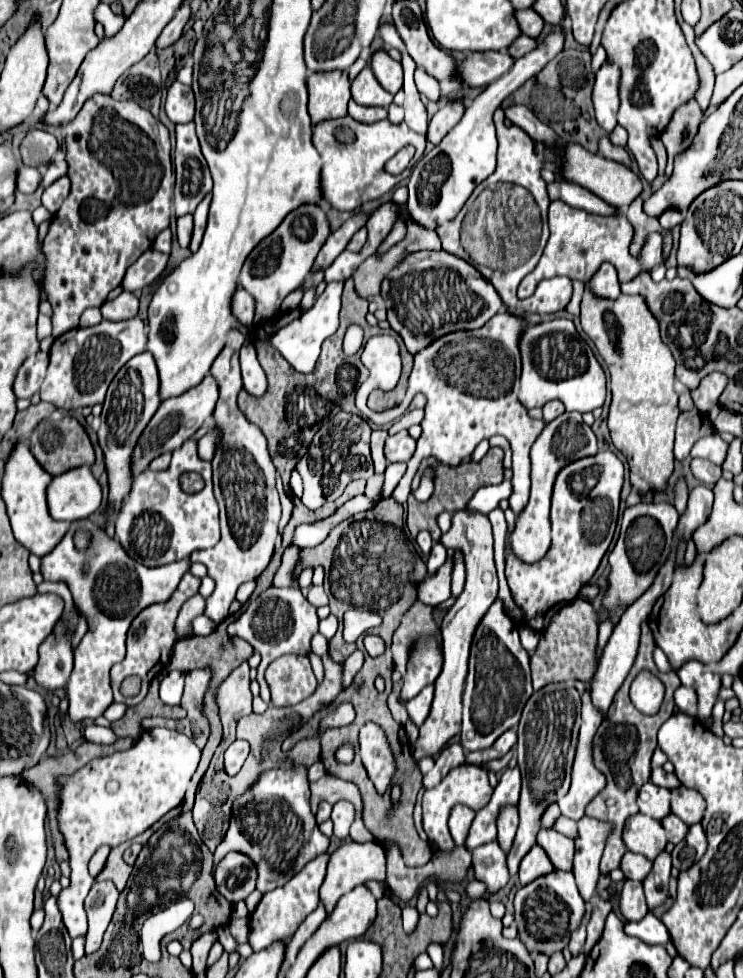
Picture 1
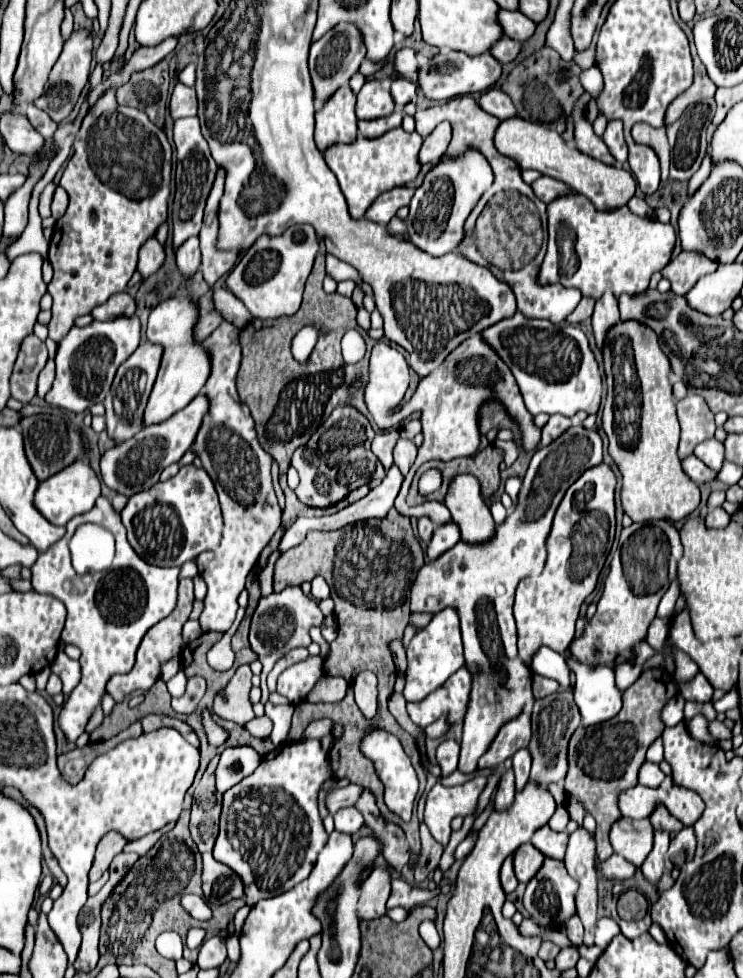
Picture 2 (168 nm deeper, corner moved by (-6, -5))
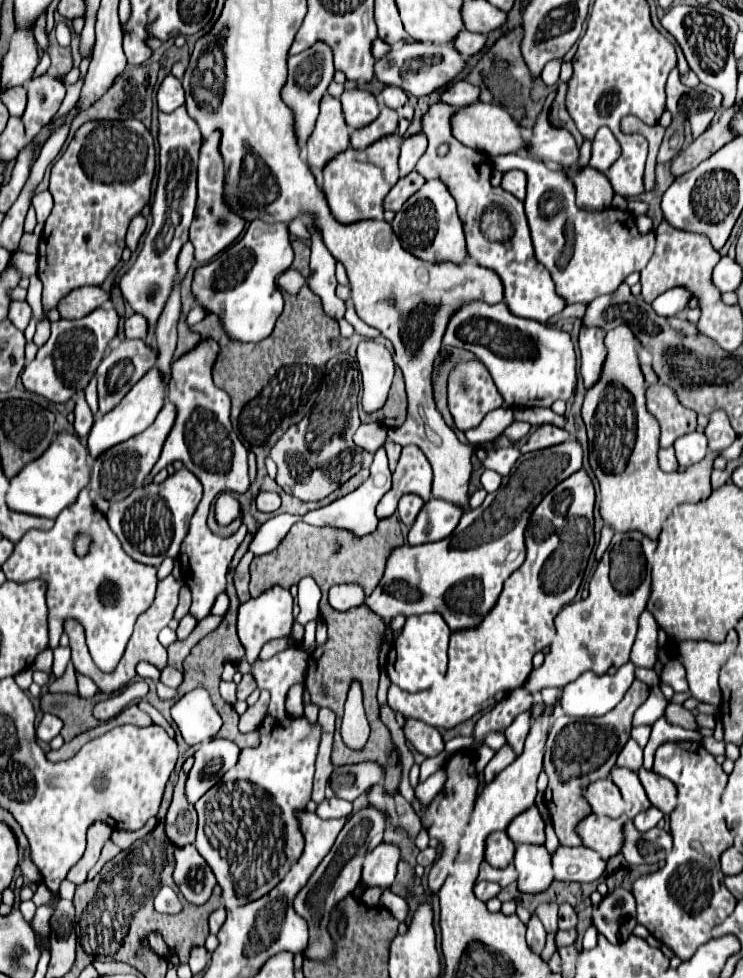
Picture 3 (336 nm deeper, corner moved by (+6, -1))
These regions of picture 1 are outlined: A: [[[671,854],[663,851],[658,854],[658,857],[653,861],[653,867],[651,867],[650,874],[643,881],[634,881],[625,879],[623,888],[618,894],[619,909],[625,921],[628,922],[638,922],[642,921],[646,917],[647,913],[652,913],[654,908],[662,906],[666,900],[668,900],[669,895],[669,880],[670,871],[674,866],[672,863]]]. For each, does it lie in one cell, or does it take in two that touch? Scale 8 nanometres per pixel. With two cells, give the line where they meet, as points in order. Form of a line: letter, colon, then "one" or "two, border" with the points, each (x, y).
A: two, border (643, 881), (644, 899), (646, 909), (649, 912)

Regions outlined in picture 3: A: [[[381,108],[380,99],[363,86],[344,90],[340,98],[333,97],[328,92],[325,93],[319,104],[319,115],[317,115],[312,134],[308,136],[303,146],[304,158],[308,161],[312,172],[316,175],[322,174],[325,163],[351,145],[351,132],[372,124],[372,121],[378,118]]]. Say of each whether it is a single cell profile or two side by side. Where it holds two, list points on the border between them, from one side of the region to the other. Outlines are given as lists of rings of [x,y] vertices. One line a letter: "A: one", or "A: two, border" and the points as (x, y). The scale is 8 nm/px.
A: two, border (340, 98), (344, 122), (351, 131)

